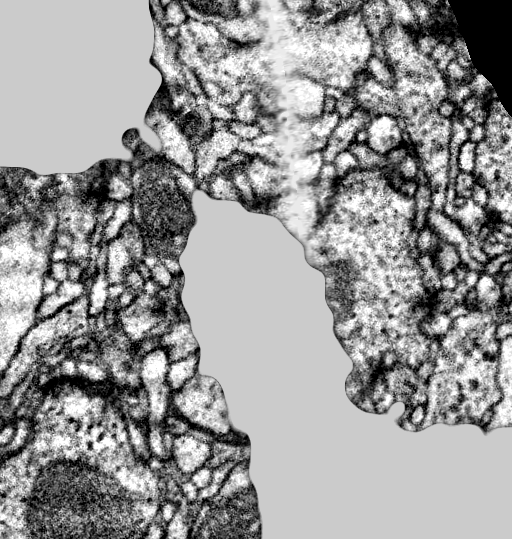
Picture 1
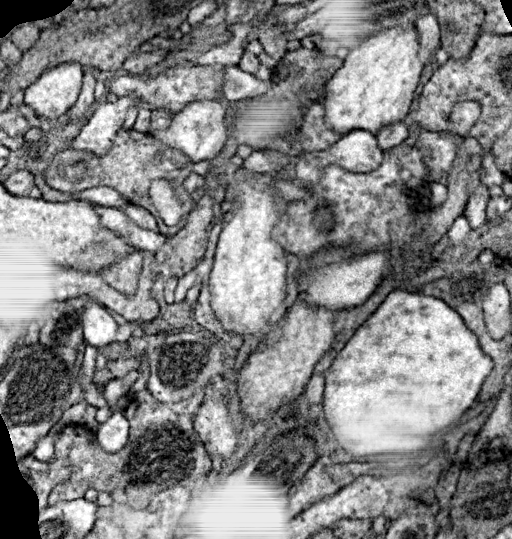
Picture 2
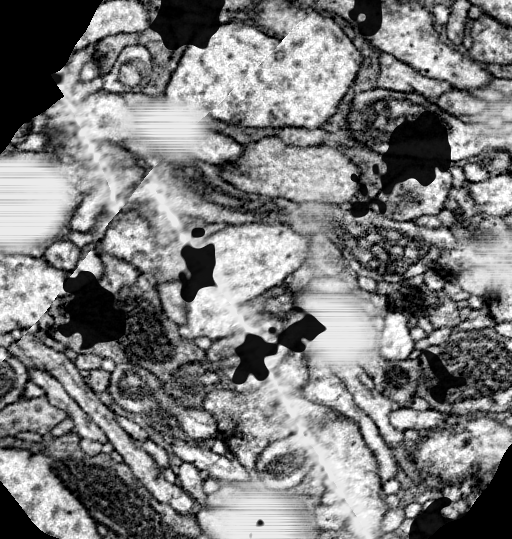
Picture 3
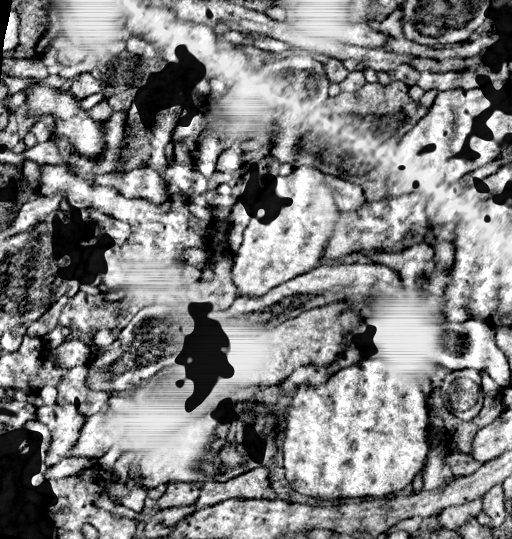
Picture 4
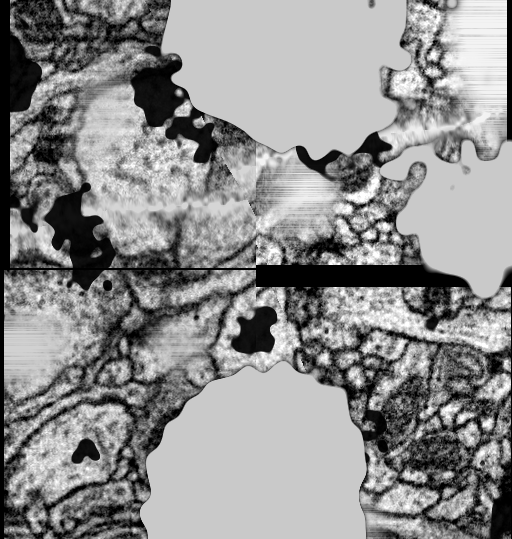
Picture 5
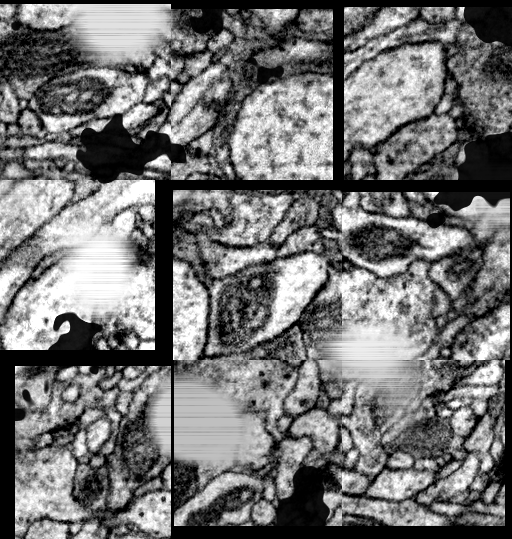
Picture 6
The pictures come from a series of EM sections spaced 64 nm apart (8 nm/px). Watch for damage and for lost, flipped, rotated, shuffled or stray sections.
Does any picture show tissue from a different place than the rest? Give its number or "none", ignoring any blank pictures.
1

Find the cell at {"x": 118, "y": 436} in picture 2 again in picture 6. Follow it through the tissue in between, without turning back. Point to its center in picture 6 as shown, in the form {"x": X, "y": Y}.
{"x": 264, "y": 514}

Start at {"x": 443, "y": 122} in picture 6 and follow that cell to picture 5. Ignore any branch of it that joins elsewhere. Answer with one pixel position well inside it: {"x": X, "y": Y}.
{"x": 109, "y": 498}

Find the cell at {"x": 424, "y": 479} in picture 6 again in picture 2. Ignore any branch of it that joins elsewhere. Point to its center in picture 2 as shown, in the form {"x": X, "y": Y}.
{"x": 52, "y": 93}

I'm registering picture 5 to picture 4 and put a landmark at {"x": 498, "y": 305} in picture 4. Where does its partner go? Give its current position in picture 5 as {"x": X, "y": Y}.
{"x": 42, "y": 286}

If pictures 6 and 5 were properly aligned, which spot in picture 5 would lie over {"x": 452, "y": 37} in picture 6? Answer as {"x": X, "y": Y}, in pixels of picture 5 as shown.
{"x": 130, "y": 401}

